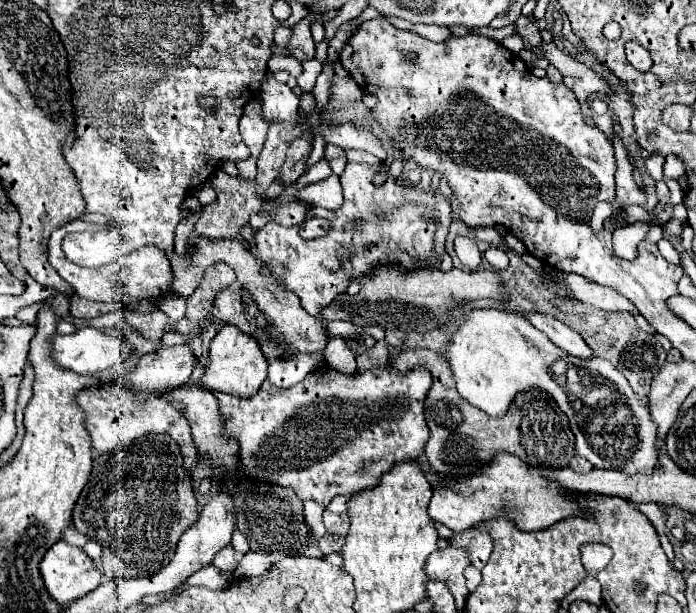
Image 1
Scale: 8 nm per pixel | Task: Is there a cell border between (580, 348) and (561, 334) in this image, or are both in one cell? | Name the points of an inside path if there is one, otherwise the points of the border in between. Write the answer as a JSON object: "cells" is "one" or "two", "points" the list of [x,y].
{"cells":"one","points":[[569,346]]}

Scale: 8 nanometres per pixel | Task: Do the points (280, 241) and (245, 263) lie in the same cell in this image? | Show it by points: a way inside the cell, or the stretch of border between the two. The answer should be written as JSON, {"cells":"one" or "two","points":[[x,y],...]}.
{"cells":"two","points":[[251,250],[255,258],[266,266],[270,275],[280,284],[280,287],[285,287],[285,290],[294,292],[299,297],[301,306],[312,316]]}

